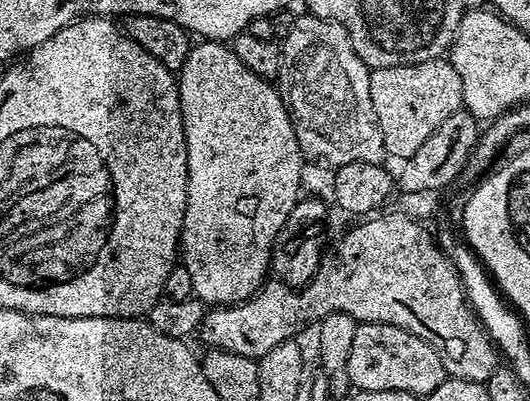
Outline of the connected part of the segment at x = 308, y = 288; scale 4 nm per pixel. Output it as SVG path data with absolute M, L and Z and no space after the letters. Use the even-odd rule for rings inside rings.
M385 213L363 220L366 221L363 225L348 230L335 245L333 242L332 248L323 256L316 275L308 285L295 287L277 279L270 279L247 301L211 308L202 320L200 337L207 341L207 346L257 359L272 351L272 347L291 340L297 329L310 324L313 326L333 313L347 313L359 323L395 325L407 329L438 352L451 378L486 382L494 370L499 368L500 353L471 308L460 274L443 253L435 241L435 234L429 228L426 230L420 222L413 221L402 213Z

